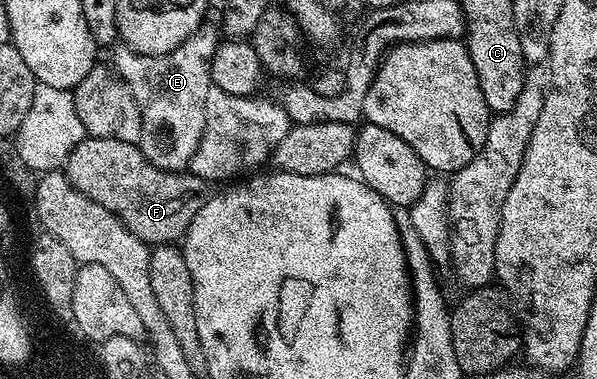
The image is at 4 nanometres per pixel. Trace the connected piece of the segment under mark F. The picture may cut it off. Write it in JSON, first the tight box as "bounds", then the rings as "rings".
{"bounds":[66,136,210,244],"rings":[[[85,136],[74,148],[74,152],[70,152],[66,173],[72,186],[78,188],[78,192],[116,214],[124,221],[125,228],[134,232],[134,236],[138,236],[138,240],[149,244],[179,243],[190,228],[190,220],[198,216],[198,208],[202,208],[202,204],[210,197],[209,183],[203,182],[191,172],[160,170],[154,164],[150,164],[150,160],[146,160],[137,143],[126,140]]]}

